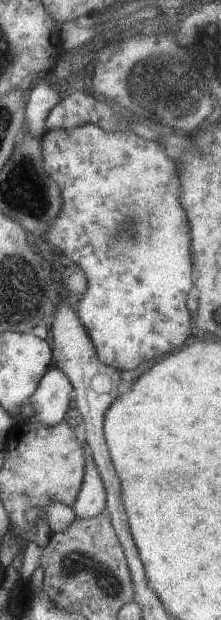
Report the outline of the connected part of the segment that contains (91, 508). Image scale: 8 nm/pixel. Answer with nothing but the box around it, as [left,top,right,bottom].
[72,453,106,519]

